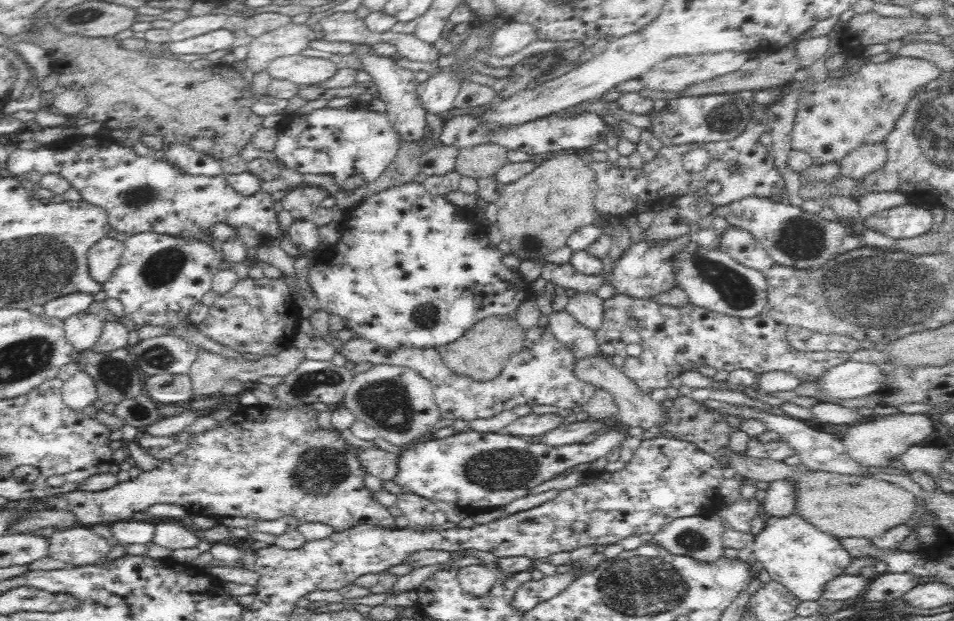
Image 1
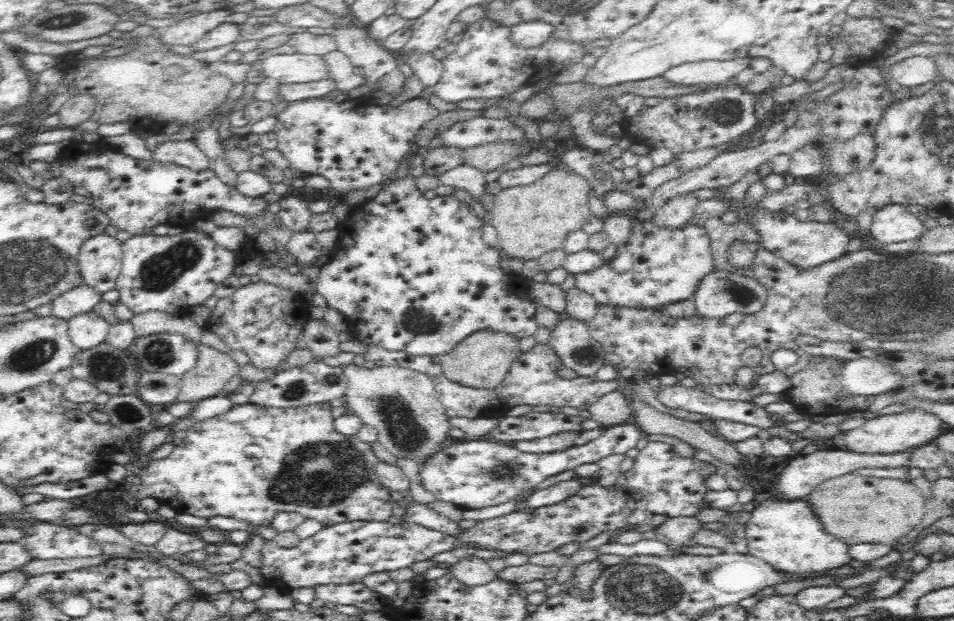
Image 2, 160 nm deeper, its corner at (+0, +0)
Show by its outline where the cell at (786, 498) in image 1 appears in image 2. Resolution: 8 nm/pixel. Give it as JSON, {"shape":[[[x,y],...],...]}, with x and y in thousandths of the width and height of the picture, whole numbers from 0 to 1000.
{"shape":[[[870,721],[868,728],[855,726],[851,731],[834,736],[821,754],[818,767],[816,767],[813,795],[826,805],[844,802],[851,795],[852,789],[865,773],[878,770],[887,762],[895,762],[899,754],[943,754],[943,750],[951,750],[952,741],[954,741],[954,725],[935,731],[901,731],[876,721]]]}

